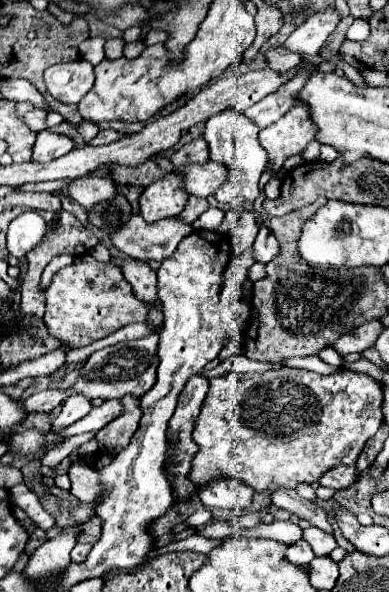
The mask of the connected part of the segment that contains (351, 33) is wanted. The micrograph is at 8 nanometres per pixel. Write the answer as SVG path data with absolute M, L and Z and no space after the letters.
M356 19L346 33L346 40L363 41L369 37L369 20Z

